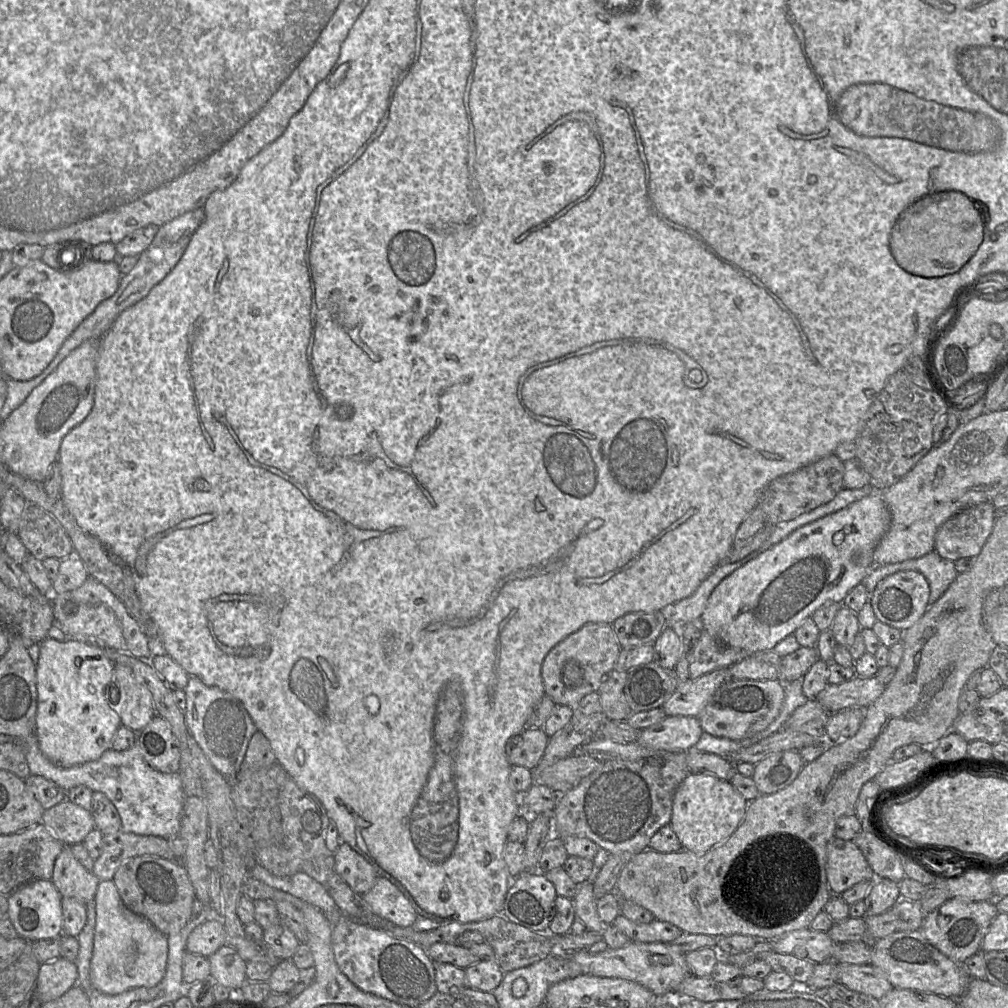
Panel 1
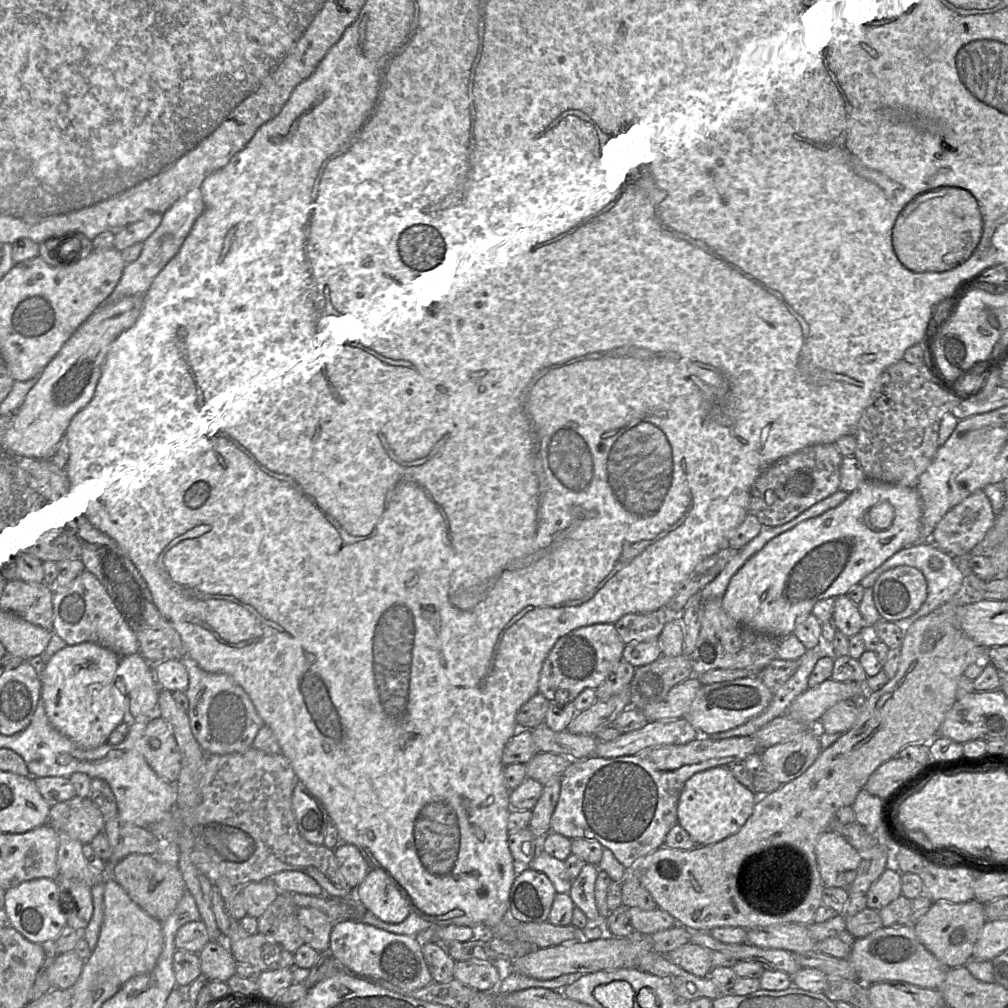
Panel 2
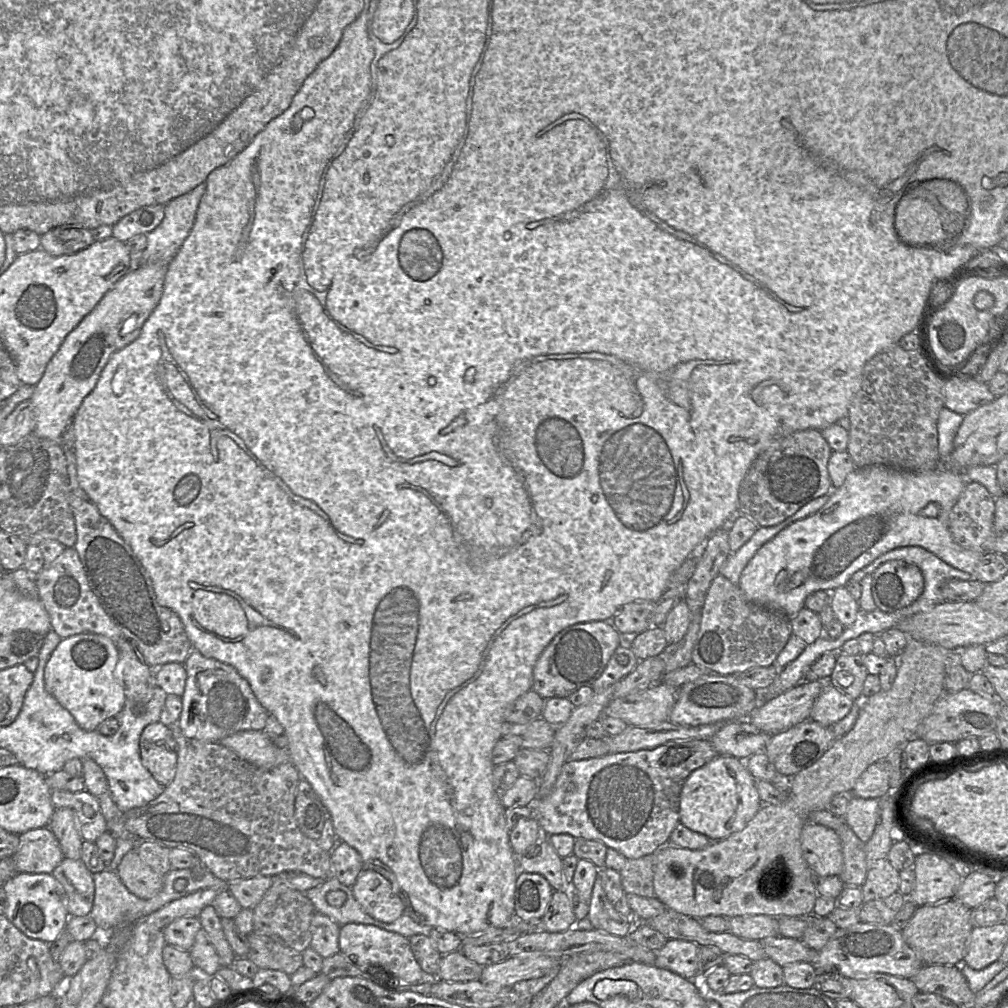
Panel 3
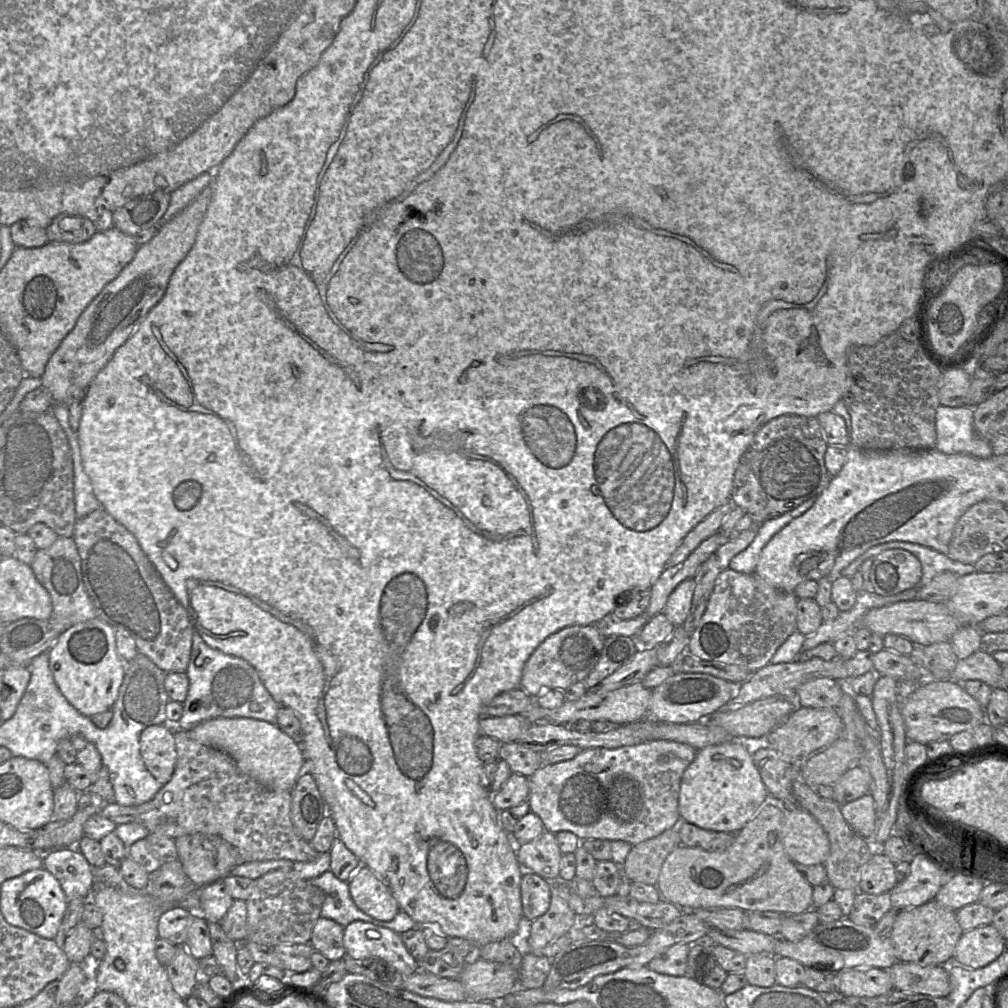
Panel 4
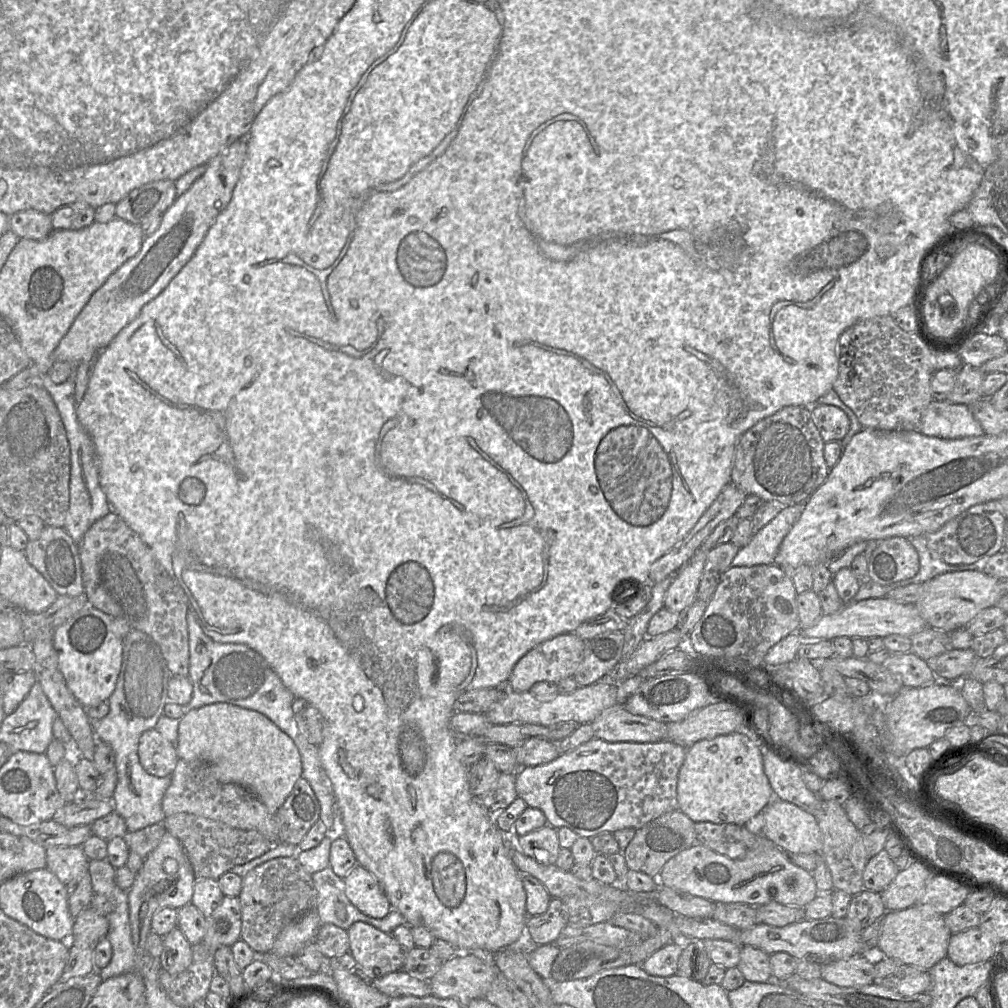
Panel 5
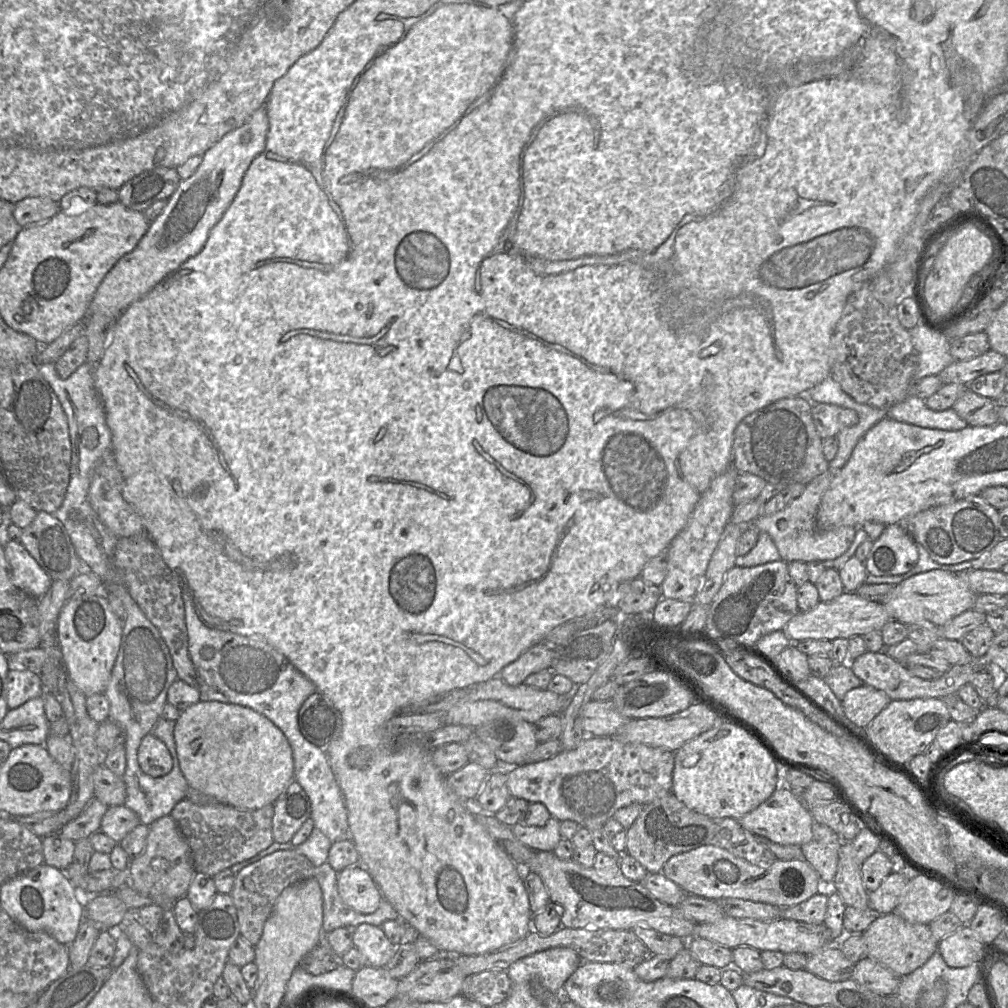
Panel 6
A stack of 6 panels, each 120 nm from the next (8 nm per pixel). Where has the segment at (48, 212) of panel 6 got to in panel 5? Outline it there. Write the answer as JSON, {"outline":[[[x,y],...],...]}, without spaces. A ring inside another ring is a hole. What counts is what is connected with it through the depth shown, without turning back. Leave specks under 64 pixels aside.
{"outline":[[[33,209],[11,215],[9,225],[18,238],[36,241],[45,239],[53,231],[51,216]]]}

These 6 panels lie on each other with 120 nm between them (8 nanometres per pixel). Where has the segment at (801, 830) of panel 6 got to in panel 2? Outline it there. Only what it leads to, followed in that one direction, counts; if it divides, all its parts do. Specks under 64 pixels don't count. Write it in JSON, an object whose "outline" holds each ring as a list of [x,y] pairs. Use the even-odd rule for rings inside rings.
{"outline":[[[832,830],[823,832],[815,853],[825,887],[848,888],[856,879],[862,854],[841,835]]]}

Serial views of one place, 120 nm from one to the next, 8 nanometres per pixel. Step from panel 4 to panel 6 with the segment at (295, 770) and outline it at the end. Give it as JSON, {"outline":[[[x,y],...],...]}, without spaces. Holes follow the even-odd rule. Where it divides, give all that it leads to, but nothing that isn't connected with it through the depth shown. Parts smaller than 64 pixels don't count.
{"outline":[[[200,700],[181,711],[175,721],[174,740],[179,766],[189,787],[224,805],[239,810],[260,809],[274,803],[294,780],[294,760],[287,738],[272,721],[249,707]]]}

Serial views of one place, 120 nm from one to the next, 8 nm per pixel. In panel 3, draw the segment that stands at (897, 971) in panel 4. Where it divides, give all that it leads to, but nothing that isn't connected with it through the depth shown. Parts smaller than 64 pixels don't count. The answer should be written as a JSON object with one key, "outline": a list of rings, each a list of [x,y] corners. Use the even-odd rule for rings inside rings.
{"outline":[[[923,965],[912,978],[919,992],[940,995],[959,1006],[974,1006],[975,994],[954,965]]]}

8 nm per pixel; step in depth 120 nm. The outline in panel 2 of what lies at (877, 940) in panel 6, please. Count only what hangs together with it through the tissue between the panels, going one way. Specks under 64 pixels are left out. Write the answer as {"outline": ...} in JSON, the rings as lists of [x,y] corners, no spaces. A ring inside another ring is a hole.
{"outline":[[[975,899],[963,903],[936,901],[913,928],[918,940],[946,968],[955,968],[965,966],[973,958],[974,947],[986,922],[985,904]]]}

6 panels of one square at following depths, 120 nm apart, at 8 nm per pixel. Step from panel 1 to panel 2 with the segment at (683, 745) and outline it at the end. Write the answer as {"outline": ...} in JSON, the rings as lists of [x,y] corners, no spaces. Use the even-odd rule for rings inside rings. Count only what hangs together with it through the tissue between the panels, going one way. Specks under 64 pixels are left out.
{"outline":[[[684,717],[648,722],[644,727],[621,734],[613,741],[599,741],[595,756],[617,758],[637,754],[646,748],[679,745],[701,737]]]}

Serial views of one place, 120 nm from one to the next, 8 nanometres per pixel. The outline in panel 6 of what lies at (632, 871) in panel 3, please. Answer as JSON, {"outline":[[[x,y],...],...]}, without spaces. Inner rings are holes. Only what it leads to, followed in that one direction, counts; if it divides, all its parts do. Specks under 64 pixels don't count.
{"outline":[[[669,792],[644,804],[627,831],[626,853],[635,858],[648,873],[659,873],[672,856],[710,845],[716,833],[716,820],[689,809]]]}

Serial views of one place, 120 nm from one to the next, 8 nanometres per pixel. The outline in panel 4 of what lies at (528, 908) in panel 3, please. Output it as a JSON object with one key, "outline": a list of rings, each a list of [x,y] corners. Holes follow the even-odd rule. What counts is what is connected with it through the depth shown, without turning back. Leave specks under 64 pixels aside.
{"outline":[[[525,871],[521,879],[521,900],[523,916],[534,921],[542,916],[551,903],[552,887],[541,876]]]}

